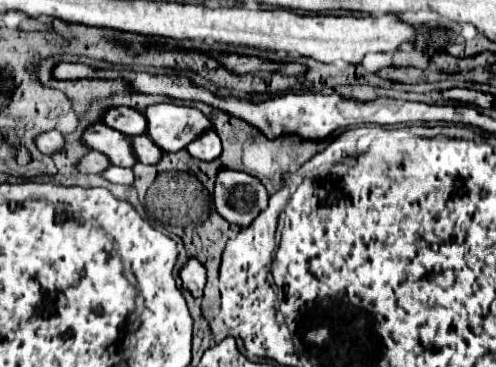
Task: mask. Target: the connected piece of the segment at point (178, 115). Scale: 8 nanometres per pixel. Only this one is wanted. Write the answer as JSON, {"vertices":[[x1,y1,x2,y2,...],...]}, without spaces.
{"vertices":[[156,103,144,111,146,135,166,153,184,149,194,137,210,129,210,121,194,107]]}

